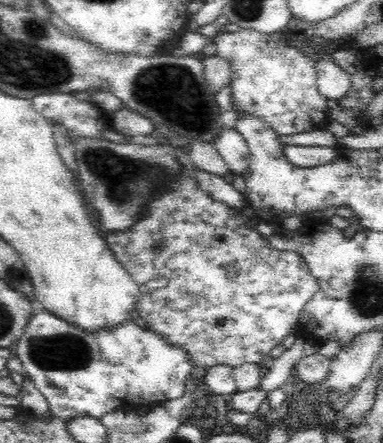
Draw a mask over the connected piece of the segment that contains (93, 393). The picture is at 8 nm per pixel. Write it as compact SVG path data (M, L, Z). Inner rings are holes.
M43 309L36 311L30 324L24 329L16 345L16 355L35 387L46 398L52 416L66 421L74 417L98 419L116 410L132 411L134 405L138 405L140 401L152 403L178 399L184 395L190 373L196 367L190 360L190 355L182 348L168 344L161 335L156 335L132 321L124 321L118 327L88 331Z

